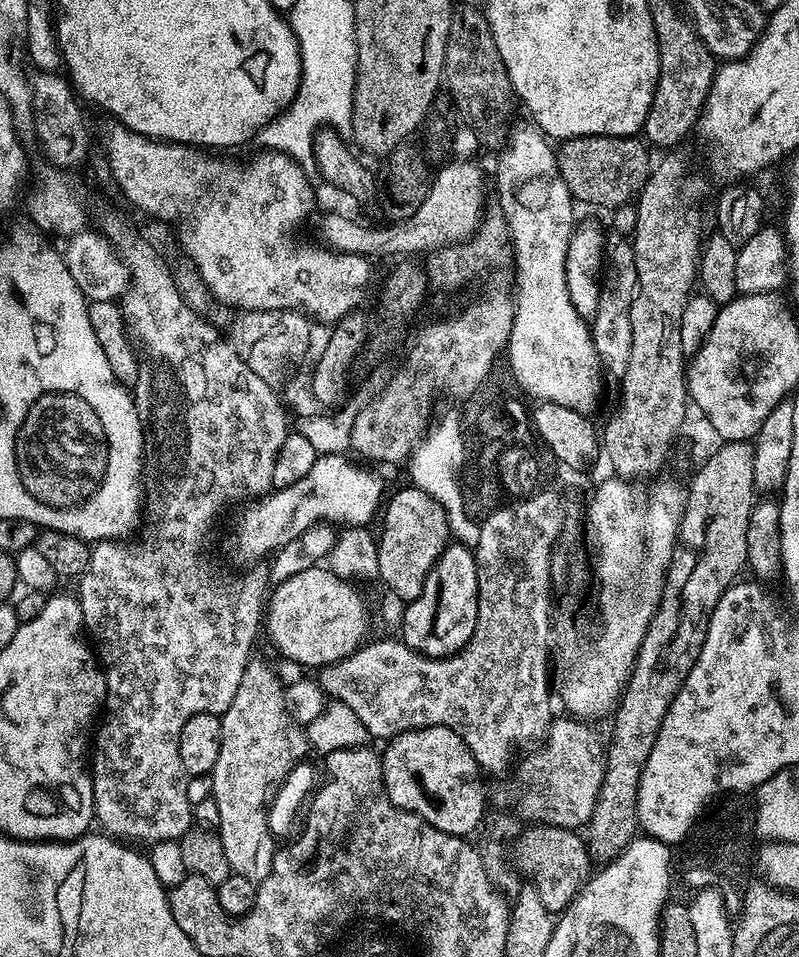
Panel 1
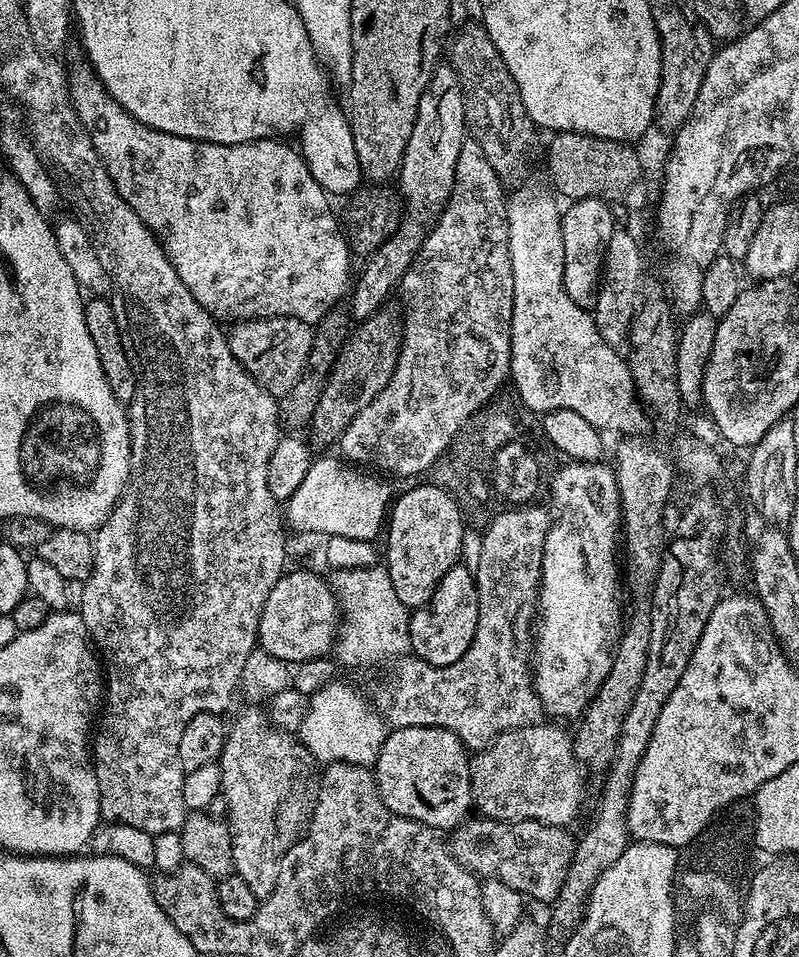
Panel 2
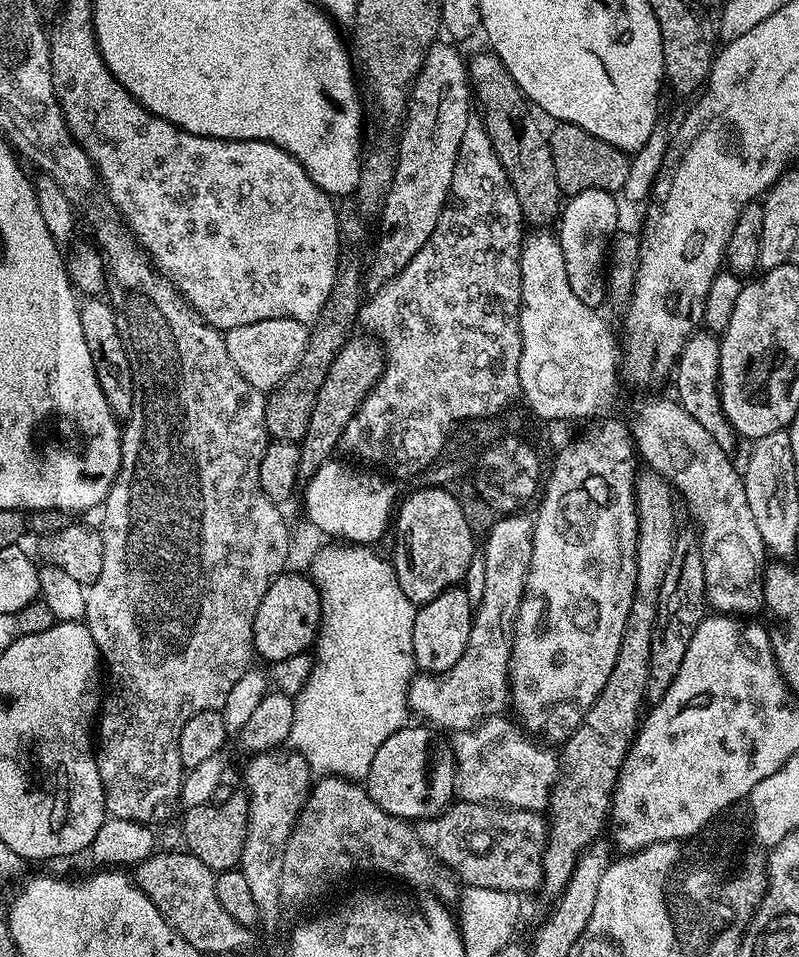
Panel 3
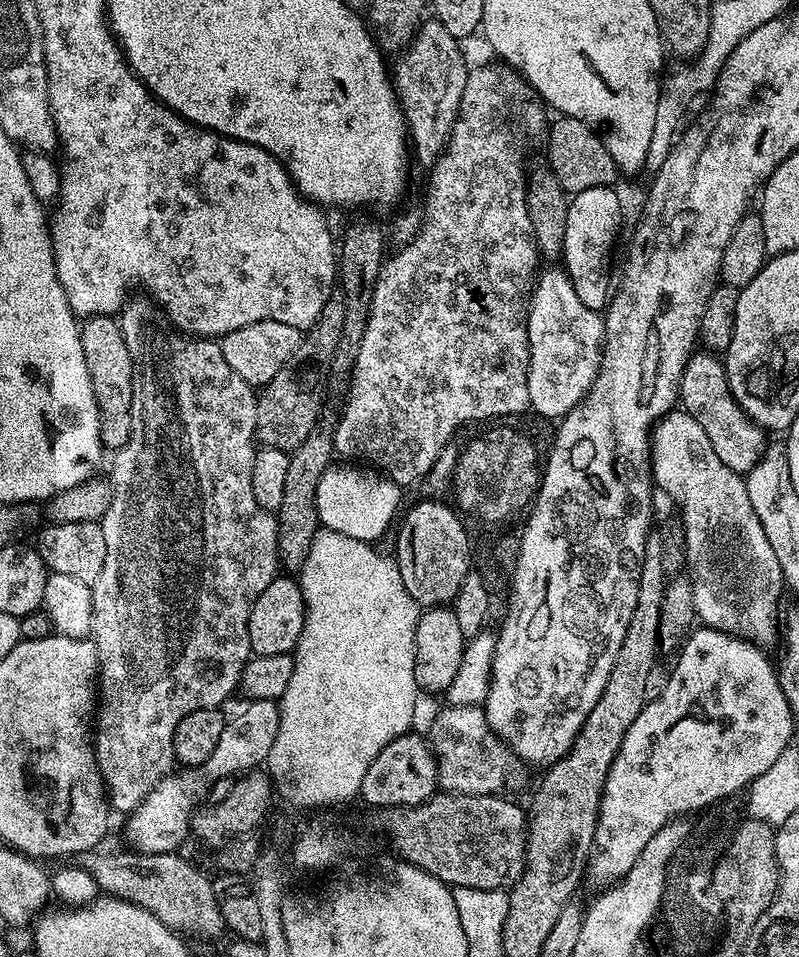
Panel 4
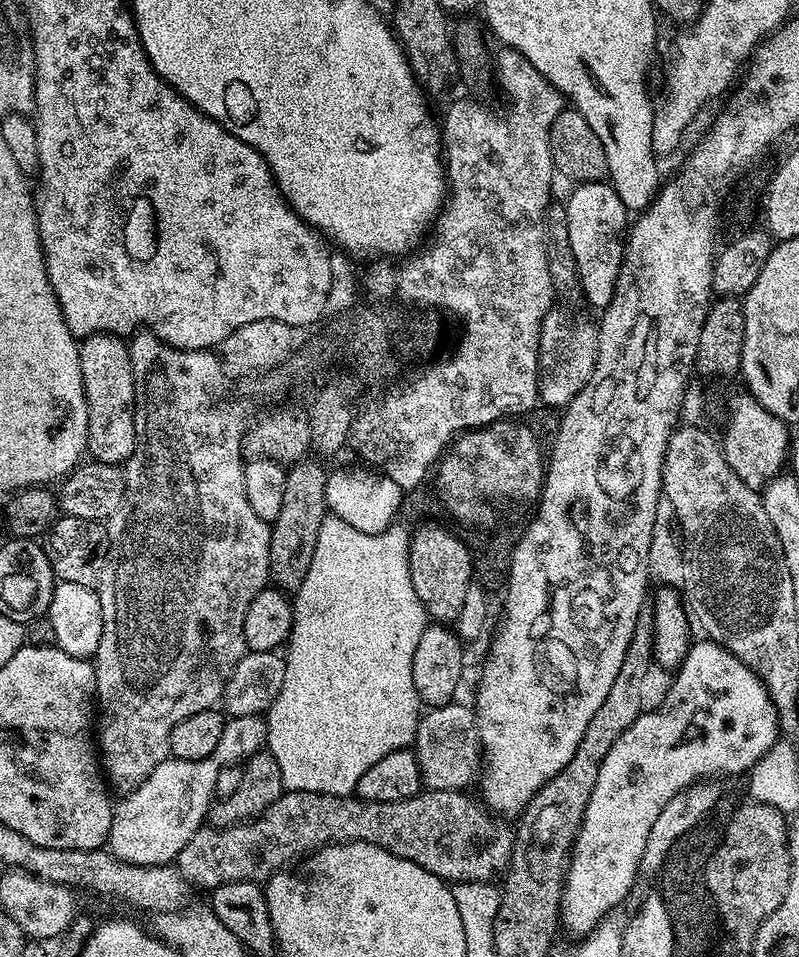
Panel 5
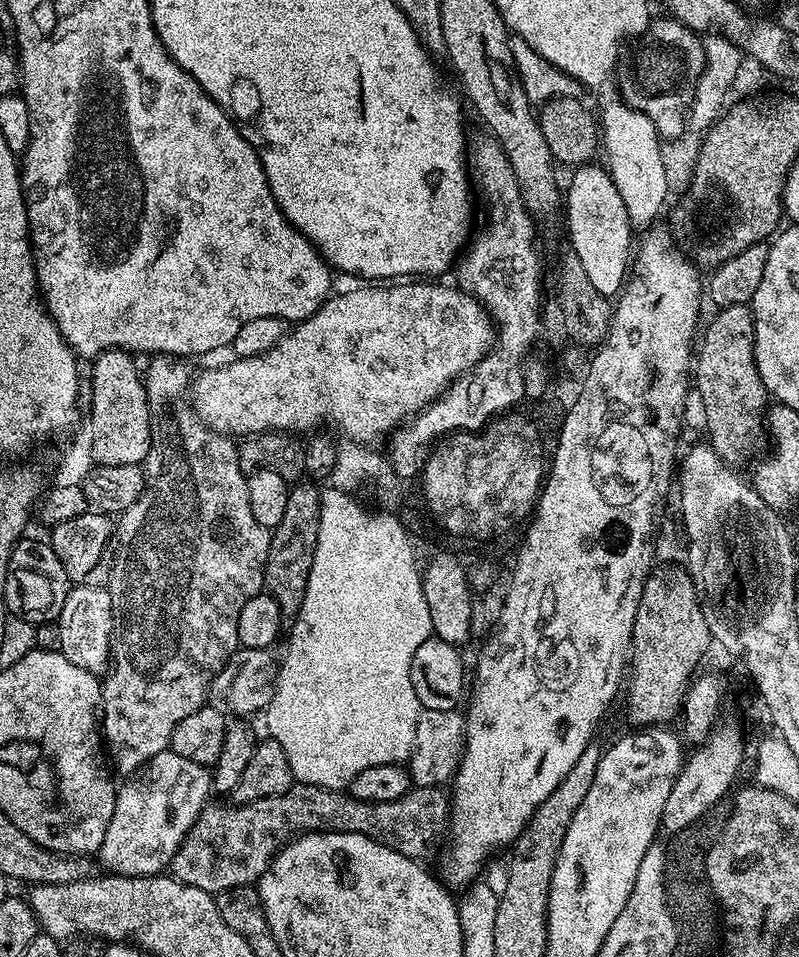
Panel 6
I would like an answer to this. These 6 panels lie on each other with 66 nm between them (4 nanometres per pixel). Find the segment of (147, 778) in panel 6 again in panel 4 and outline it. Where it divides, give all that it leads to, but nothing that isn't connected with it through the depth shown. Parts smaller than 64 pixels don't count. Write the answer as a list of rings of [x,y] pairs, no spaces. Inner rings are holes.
[[[253,700],[247,706],[249,708],[242,709],[237,716],[229,715],[225,719],[222,738],[218,738],[214,754],[206,758],[204,765],[191,770],[176,770],[163,776],[158,786],[146,794],[144,801],[127,813],[128,840],[132,843],[129,845],[135,851],[154,854],[177,851],[181,847],[179,844],[189,839],[192,816],[207,797],[214,774],[243,774],[259,769],[267,761],[270,746],[274,746],[274,738],[278,735],[280,705],[274,700]]]

